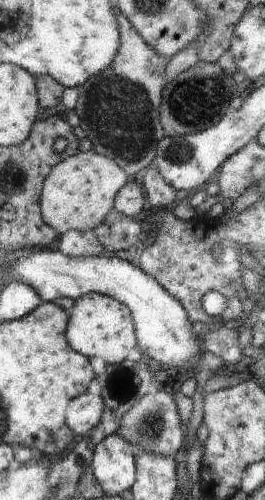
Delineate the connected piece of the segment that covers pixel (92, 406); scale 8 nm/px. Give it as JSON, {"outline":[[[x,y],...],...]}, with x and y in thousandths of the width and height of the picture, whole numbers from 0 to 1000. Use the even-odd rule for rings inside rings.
{"outline":[[[336,784],[275,796],[249,818],[253,854],[279,870],[328,872],[362,850],[374,850],[389,816],[392,806],[377,792]]]}

